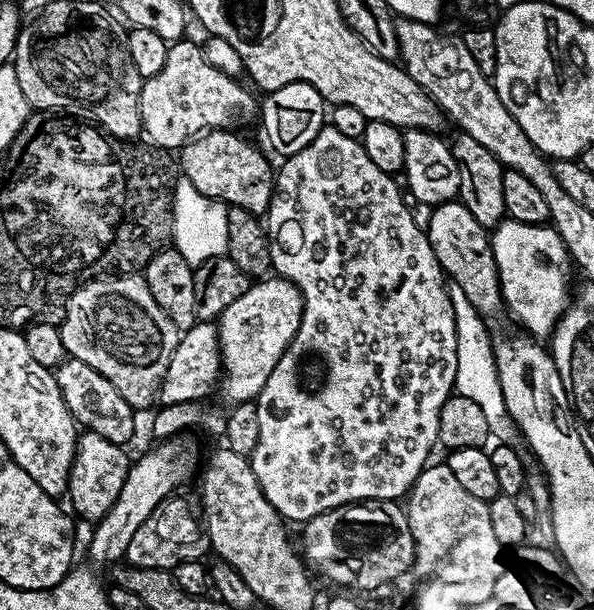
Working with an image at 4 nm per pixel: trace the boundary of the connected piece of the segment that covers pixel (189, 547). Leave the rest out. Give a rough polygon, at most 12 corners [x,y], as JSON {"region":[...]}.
{"region":[[181,495],[159,501],[136,526],[123,560],[173,570],[210,546]]}

